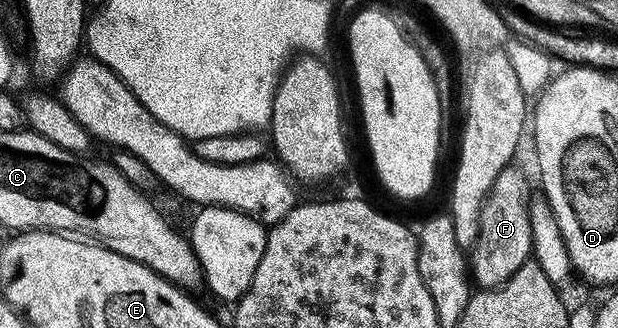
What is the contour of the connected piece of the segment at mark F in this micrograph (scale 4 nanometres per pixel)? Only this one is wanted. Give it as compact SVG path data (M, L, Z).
M510 164L501 170L491 192L485 198L480 212L480 232L469 256L471 276L478 287L490 288L501 285L532 257L529 186L530 181L521 169Z

